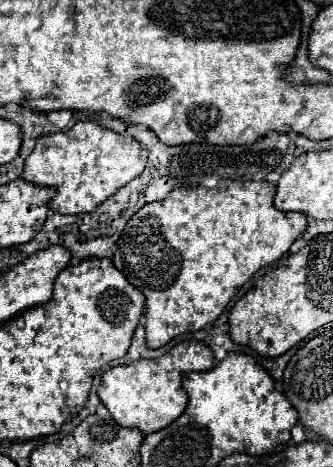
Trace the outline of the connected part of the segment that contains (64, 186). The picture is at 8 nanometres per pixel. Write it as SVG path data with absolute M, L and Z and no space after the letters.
M79 121L69 131L43 135L33 153L25 159L23 179L35 185L55 187L57 195L49 201L49 209L63 215L89 213L111 197L119 187L135 179L147 163L147 149L133 137L123 137L103 129L93 121Z

